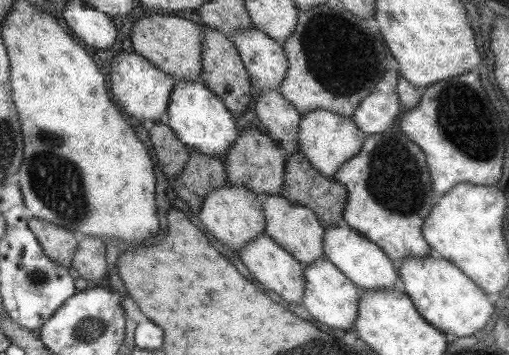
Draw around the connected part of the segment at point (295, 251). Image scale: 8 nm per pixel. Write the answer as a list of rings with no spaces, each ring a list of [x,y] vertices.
[[[276,195],[261,197],[263,206],[264,233],[266,233],[276,244],[280,244],[300,264],[306,265],[316,259],[324,257],[323,238],[325,226],[316,218],[311,208],[301,205],[294,205],[287,199]]]

